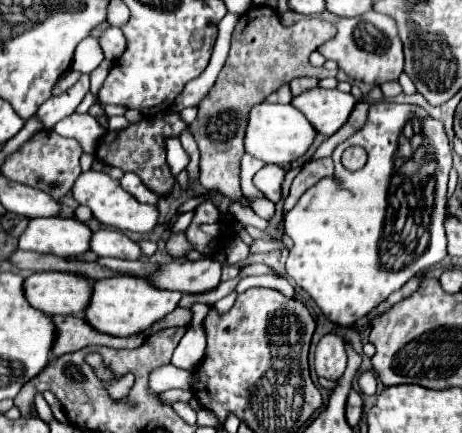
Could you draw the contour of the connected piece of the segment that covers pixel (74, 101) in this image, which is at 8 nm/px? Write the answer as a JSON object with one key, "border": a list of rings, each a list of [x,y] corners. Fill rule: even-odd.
{"border":[[[82,74],[78,82],[64,94],[60,96],[50,96],[36,112],[36,118],[40,120],[42,128],[54,128],[56,122],[60,122],[62,118],[74,114],[74,110],[78,108],[78,104],[82,102],[84,94],[90,90],[90,76]]]}

